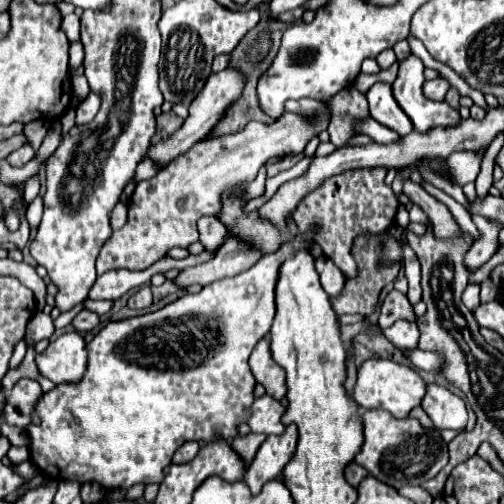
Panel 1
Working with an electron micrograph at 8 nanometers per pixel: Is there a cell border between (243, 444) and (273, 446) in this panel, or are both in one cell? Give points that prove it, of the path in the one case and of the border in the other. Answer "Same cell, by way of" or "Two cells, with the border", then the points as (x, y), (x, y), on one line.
Two cells, with the border (247, 468), (253, 463), (253, 458), (255, 458), (256, 453), (260, 450), (267, 436)

